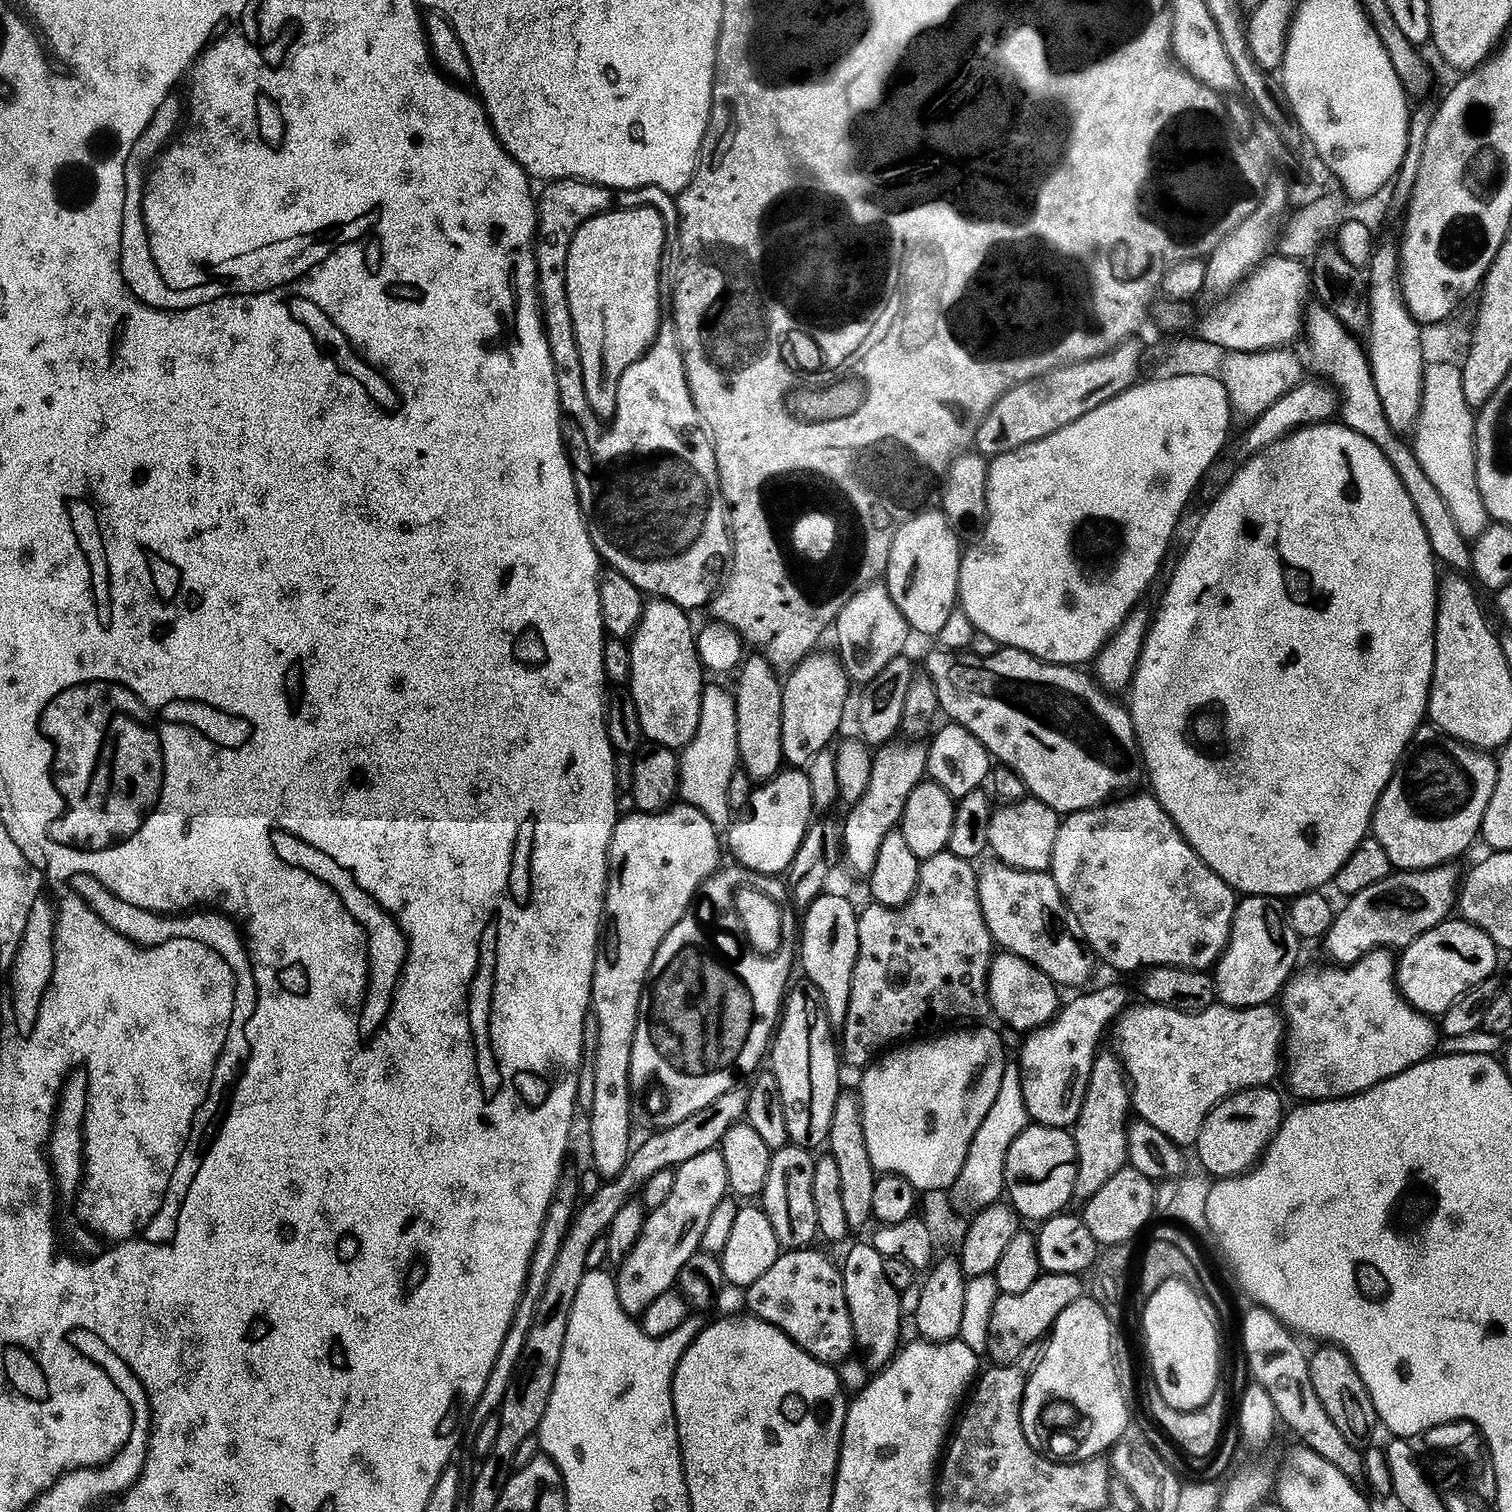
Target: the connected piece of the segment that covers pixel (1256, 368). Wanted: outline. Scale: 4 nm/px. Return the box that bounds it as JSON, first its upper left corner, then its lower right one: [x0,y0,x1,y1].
[1218,348,1301,422]

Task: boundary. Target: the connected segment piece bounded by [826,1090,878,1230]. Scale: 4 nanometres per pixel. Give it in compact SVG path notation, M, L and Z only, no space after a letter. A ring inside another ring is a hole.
M848 1090L841 1091L840 1097L834 1102L834 1118L830 1118L830 1130L826 1141L826 1152L834 1158L840 1175L840 1189L842 1190L842 1206L846 1213L849 1229L856 1230L867 1220L873 1219L874 1186L878 1173L872 1167L870 1154L866 1154L866 1138L860 1121L860 1101Z

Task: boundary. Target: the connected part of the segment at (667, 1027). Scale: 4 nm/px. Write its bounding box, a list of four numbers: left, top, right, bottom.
[628,862,794,1125]

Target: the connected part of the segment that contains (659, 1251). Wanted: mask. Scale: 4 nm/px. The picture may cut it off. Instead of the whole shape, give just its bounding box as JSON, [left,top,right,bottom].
[615,1147,729,1317]

